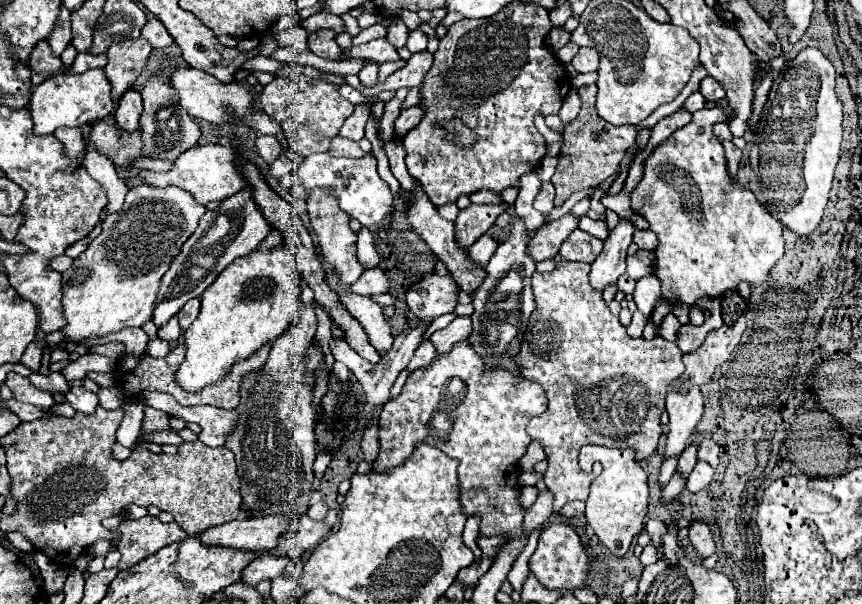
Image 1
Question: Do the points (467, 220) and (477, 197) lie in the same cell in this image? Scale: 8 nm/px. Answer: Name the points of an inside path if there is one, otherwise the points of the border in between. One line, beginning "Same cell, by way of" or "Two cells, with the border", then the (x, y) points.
Two cells, with the border (472, 203), (479, 205), (498, 205), (503, 203)

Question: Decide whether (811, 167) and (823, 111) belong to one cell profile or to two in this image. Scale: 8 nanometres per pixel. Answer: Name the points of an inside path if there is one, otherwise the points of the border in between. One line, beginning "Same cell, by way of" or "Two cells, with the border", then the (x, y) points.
Same cell, by way of (822, 139)

